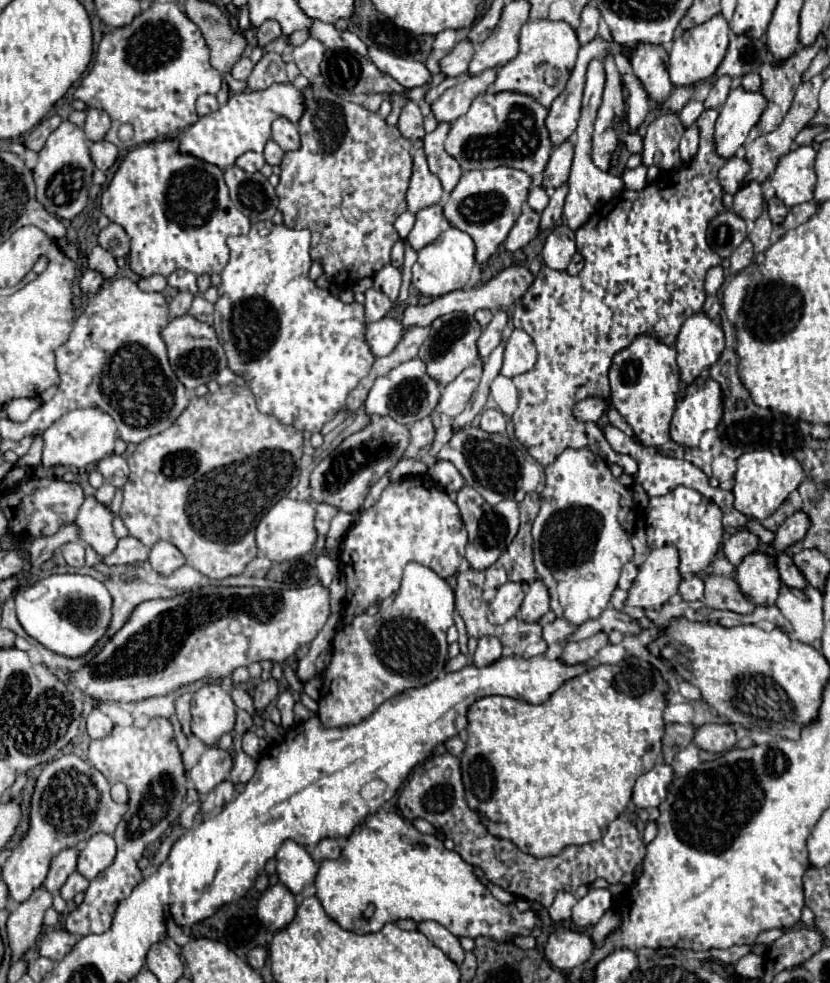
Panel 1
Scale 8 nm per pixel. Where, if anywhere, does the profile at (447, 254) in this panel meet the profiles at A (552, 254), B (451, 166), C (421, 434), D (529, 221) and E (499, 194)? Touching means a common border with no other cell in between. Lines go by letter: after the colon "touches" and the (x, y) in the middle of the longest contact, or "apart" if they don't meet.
A: apart
B: apart
C: apart
D: apart
E: touches (472, 241)

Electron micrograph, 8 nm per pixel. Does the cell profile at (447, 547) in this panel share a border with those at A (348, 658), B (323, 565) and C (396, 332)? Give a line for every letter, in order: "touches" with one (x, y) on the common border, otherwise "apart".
A: touches (422, 565)
B: touches (338, 565)
C: apart

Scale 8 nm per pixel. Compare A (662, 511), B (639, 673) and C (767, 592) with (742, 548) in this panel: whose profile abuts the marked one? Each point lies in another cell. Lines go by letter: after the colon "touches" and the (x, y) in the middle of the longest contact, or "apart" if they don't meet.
A: touches (721, 544)
B: apart
C: touches (747, 555)

